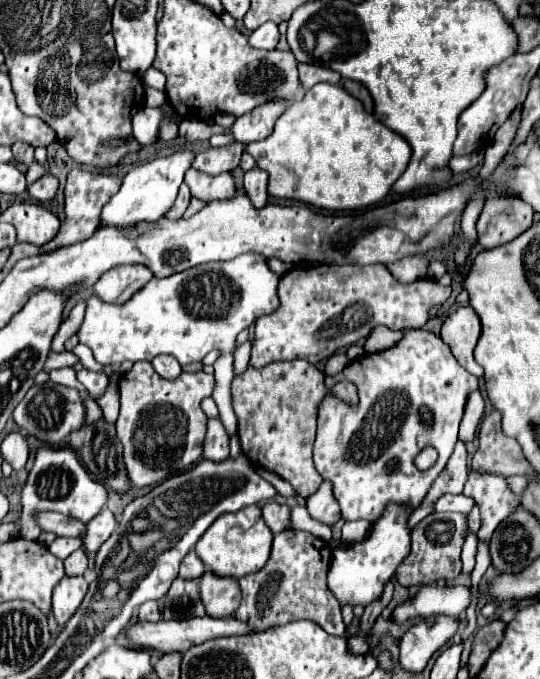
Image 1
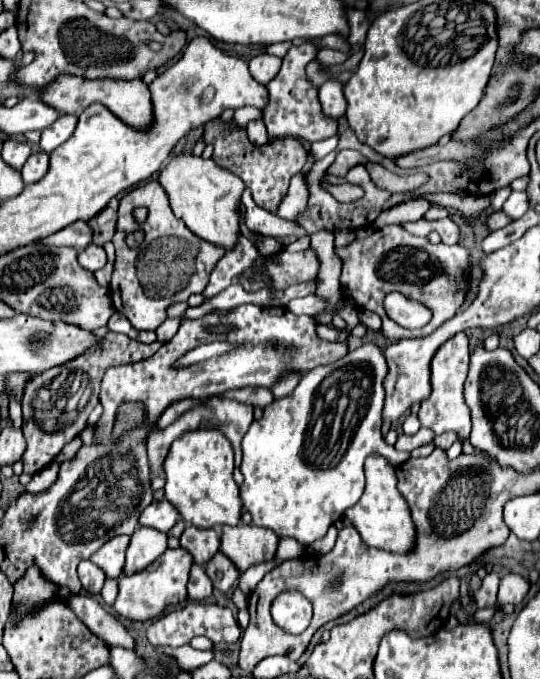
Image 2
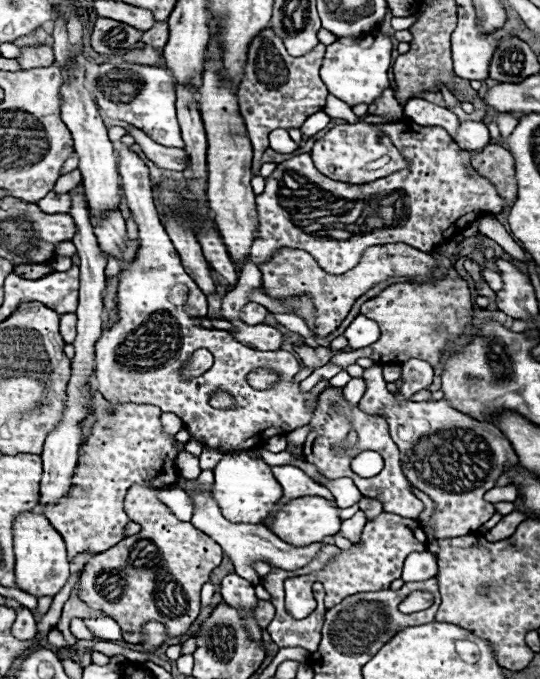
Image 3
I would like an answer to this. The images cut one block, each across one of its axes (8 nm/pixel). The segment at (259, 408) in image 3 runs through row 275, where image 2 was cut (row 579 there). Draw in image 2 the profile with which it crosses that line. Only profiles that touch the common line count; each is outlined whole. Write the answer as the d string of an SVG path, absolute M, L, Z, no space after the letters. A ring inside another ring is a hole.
M168 548L158 560L154 560L146 570L134 576L120 578L120 592L114 602L114 610L130 620L150 620L164 612L166 606L178 604L186 598L186 582L192 566L192 556L184 548Z

